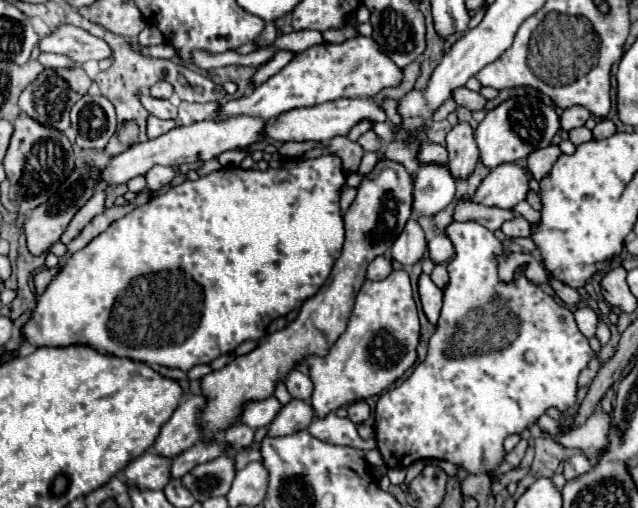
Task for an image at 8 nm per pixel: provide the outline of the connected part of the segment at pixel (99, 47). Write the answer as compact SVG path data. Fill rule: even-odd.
M74 25L56 27L50 35L40 39L38 49L64 55L64 57L72 59L76 65L82 65L88 59L106 59L112 53L110 47L106 45L106 41L102 41Z

